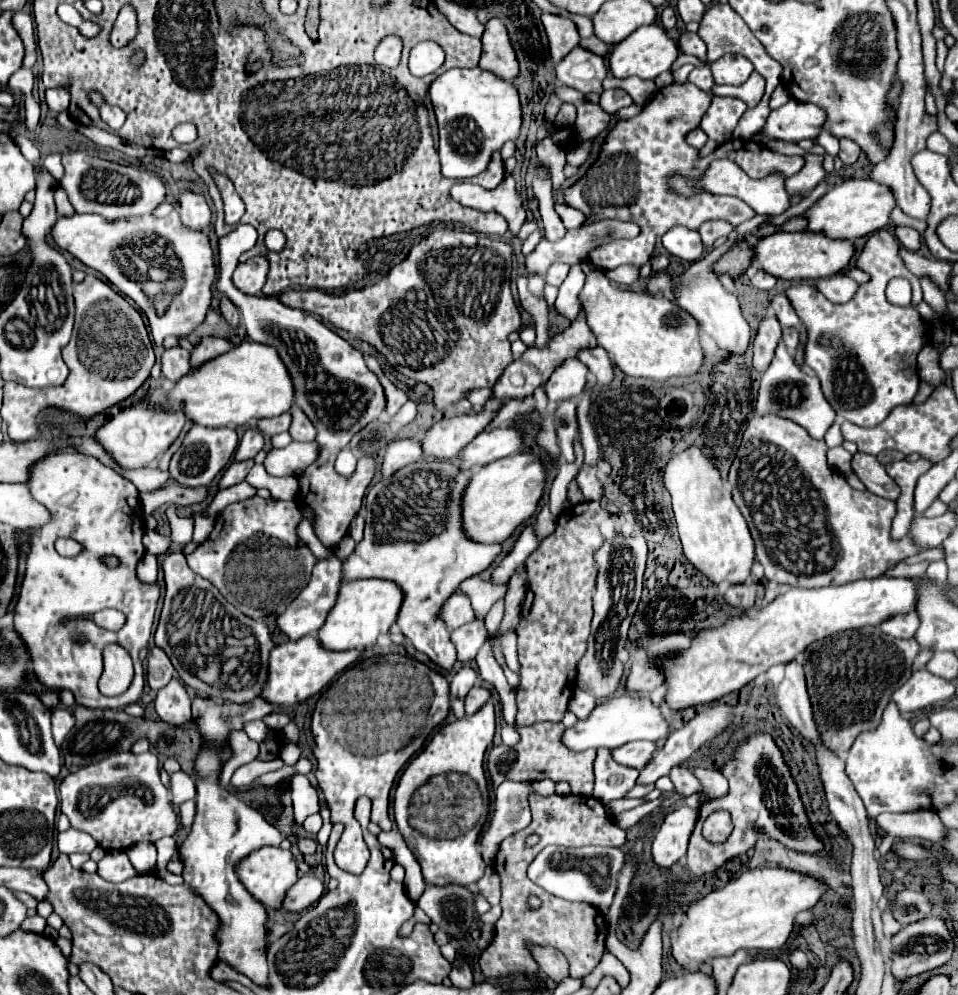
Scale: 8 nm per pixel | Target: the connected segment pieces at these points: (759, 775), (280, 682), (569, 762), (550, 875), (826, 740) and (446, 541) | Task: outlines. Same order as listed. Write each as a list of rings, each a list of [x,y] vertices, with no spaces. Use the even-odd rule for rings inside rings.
[[[761,732],[753,734],[743,746],[739,746],[735,758],[723,766],[723,776],[729,780],[729,794],[723,798],[709,800],[699,810],[699,820],[695,824],[695,830],[691,834],[689,850],[687,850],[687,868],[691,874],[701,876],[709,874],[723,866],[729,858],[747,852],[755,846],[755,832],[751,830],[751,824],[761,824],[767,834],[771,834],[775,840],[779,840],[785,848],[799,850],[799,852],[819,852],[823,850],[823,844],[813,834],[805,808],[799,800],[799,790],[789,774],[789,766],[783,762],[783,756],[775,744],[775,740]],[[715,810],[729,810],[733,818],[733,832],[725,842],[709,842],[701,840],[701,826],[705,818]]]
[[[303,636],[295,642],[279,644],[271,650],[269,658],[269,680],[263,688],[263,698],[269,700],[275,706],[291,706],[297,702],[307,700],[309,696],[315,696],[321,692],[327,684],[335,680],[345,668],[349,668],[357,658],[361,650],[347,650],[347,652],[331,652],[323,648],[317,640],[317,636]]]
[[[543,722],[543,724],[533,724],[533,726],[523,726],[519,728],[521,742],[515,746],[493,746],[487,758],[487,768],[489,768],[489,778],[493,788],[497,788],[503,780],[541,780],[541,778],[551,778],[553,782],[565,780],[571,784],[571,792],[577,796],[591,796],[593,792],[593,760],[595,760],[595,750],[587,752],[571,752],[569,748],[563,748],[561,736],[563,736],[563,724],[555,722]]]
[[[547,846],[537,854],[537,858],[529,866],[529,878],[545,888],[549,894],[557,898],[565,898],[571,902],[589,902],[599,908],[605,916],[615,896],[617,876],[623,868],[625,852],[621,848],[611,846],[583,846],[583,848],[563,848],[563,846]]]
[[[861,628],[833,634],[805,650],[805,678],[823,744],[845,752],[863,730],[873,730],[893,692],[911,676],[911,662],[919,654],[917,642],[895,640],[879,628]]]
[[[433,460],[433,462],[415,462],[407,468],[401,468],[391,478],[381,480],[371,486],[365,498],[365,538],[357,544],[355,552],[343,562],[343,574],[347,580],[357,578],[385,578],[399,584],[405,592],[405,600],[397,618],[401,632],[413,642],[413,646],[425,652],[435,664],[445,670],[451,670],[457,652],[451,644],[451,632],[439,616],[439,608],[445,600],[459,588],[465,578],[477,576],[491,566],[491,562],[501,554],[501,544],[479,544],[465,536],[461,522],[461,498],[463,488],[467,488],[471,472],[459,468],[459,460]],[[395,538],[427,538],[427,540],[395,540]]]

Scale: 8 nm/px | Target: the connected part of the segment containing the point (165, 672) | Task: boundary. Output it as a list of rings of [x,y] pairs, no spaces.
[[[153,646],[149,650],[149,658],[147,658],[147,684],[151,690],[161,690],[163,686],[169,684],[169,680],[173,678],[173,664],[171,660],[167,658],[167,654]]]

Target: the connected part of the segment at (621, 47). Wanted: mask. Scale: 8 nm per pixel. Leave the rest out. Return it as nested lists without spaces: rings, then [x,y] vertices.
[[[649,24],[647,28],[635,30],[631,36],[627,36],[627,40],[621,40],[619,44],[615,44],[611,48],[611,54],[609,54],[609,70],[617,78],[639,76],[639,78],[645,78],[647,80],[647,78],[655,78],[661,72],[669,70],[671,64],[677,60],[677,56],[679,56],[677,42],[667,34],[667,30],[663,26]]]

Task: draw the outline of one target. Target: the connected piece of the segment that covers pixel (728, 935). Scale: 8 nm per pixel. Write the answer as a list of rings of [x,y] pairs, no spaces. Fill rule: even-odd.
[[[781,866],[753,868],[693,902],[687,910],[687,920],[673,940],[673,956],[681,966],[709,962],[715,956],[731,956],[739,948],[745,950],[775,950],[781,948],[795,926],[795,916],[813,908],[825,894],[823,884],[807,874]]]

